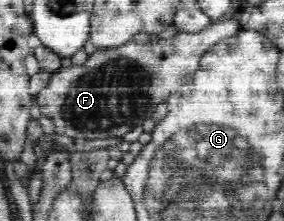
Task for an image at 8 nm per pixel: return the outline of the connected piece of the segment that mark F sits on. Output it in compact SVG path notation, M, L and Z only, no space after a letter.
M237 17L220 19L197 32L178 32L175 36L159 41L138 43L130 40L118 47L98 49L87 57L82 65L62 66L53 72L50 84L42 89L34 99L40 106L42 115L55 123L55 133L68 135L72 139L108 139L123 137L134 126L141 125L153 117L159 103L165 102L172 93L178 92L190 76L199 68L199 60L205 52L216 45L221 39L238 33L241 29Z

